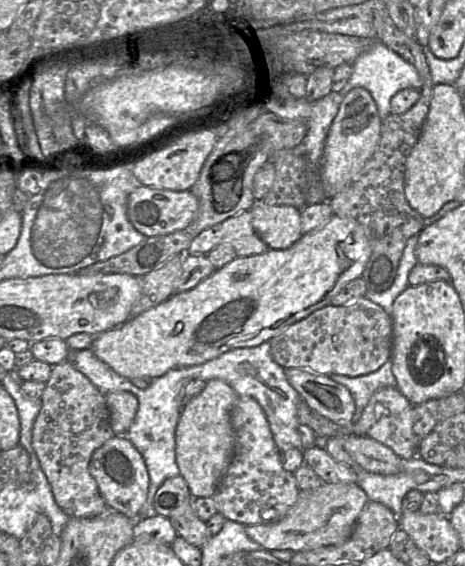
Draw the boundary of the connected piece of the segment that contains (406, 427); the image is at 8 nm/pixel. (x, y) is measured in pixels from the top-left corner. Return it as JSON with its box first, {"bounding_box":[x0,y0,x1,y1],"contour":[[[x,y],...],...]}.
{"bounding_box":[353,387,420,459],"contour":[[[382,387],[373,393],[366,407],[355,418],[353,433],[379,441],[403,459],[412,459],[418,456],[420,444],[420,439],[413,430],[413,410],[414,405],[397,387]]]}

